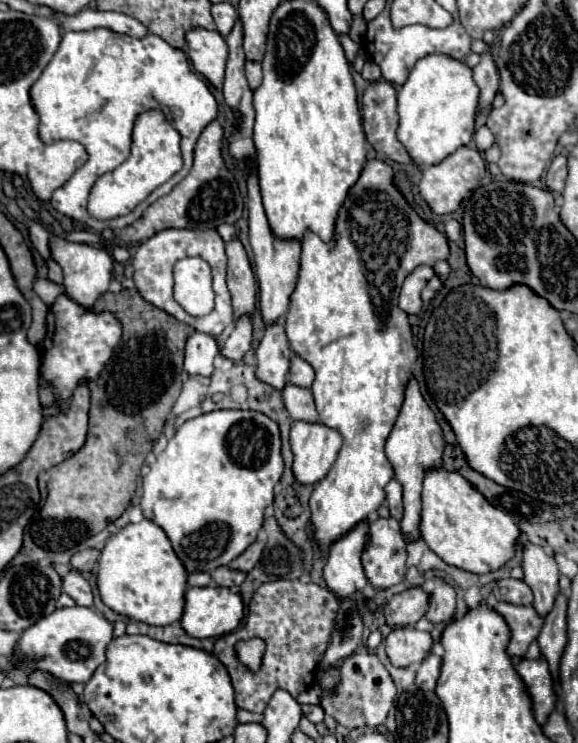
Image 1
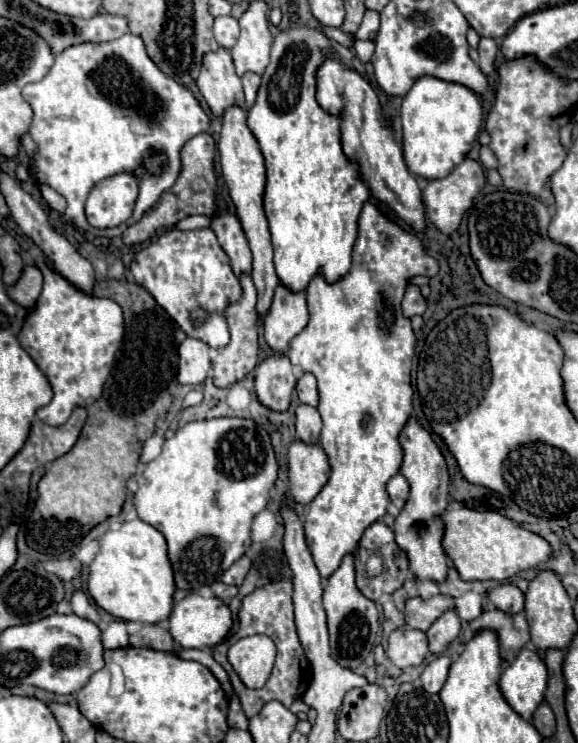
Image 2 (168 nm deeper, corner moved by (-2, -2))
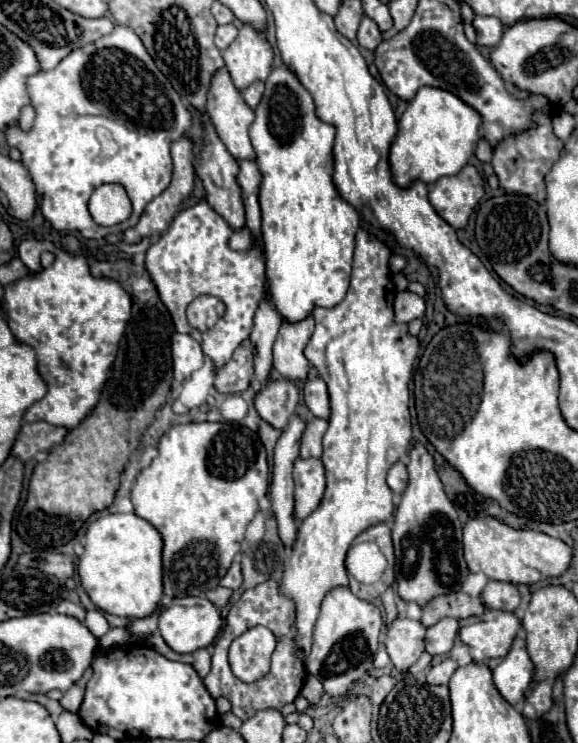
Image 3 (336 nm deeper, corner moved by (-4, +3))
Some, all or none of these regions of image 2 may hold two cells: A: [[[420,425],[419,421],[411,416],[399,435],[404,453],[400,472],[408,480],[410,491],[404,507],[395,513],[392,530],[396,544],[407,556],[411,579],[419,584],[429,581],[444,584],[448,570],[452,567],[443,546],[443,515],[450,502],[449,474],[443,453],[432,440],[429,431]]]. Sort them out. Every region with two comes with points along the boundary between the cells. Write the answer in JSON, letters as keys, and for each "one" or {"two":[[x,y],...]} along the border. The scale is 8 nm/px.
{"A":"one"}

